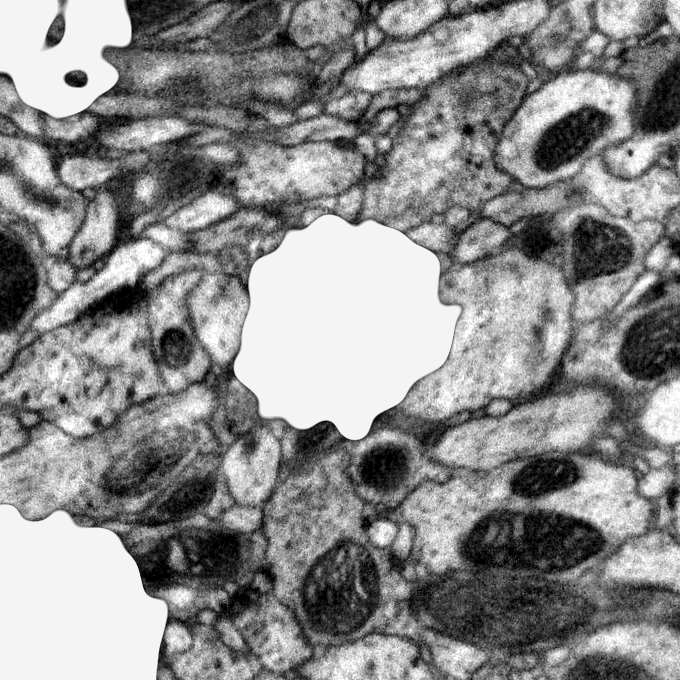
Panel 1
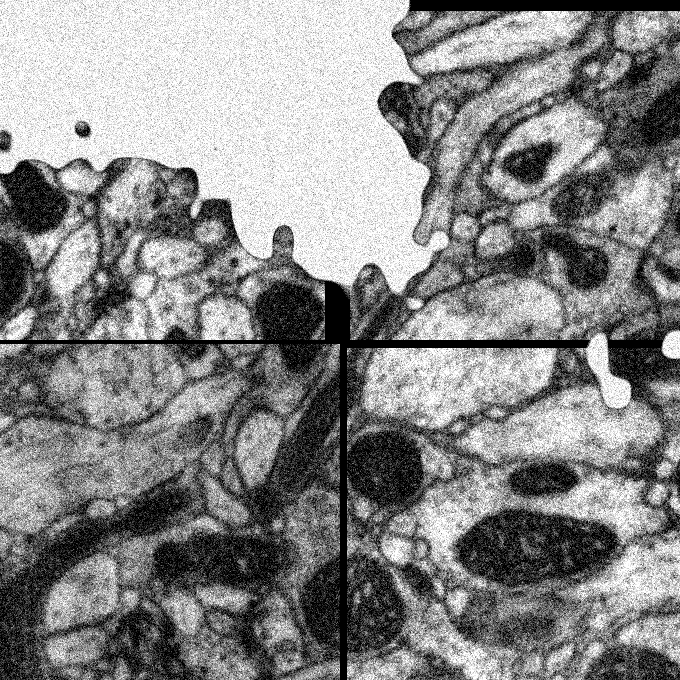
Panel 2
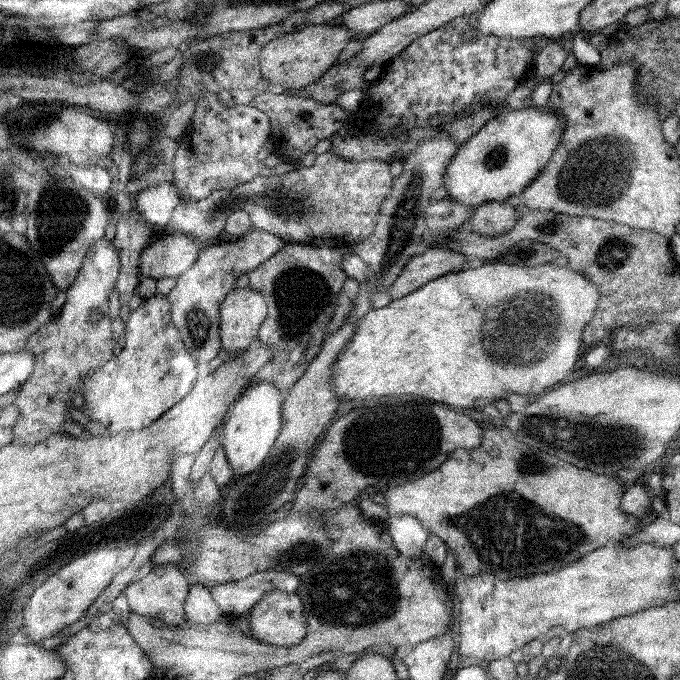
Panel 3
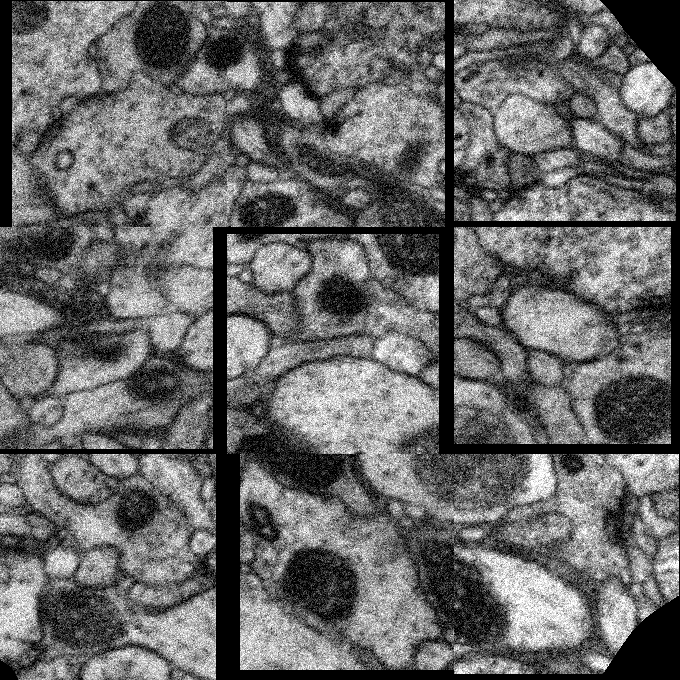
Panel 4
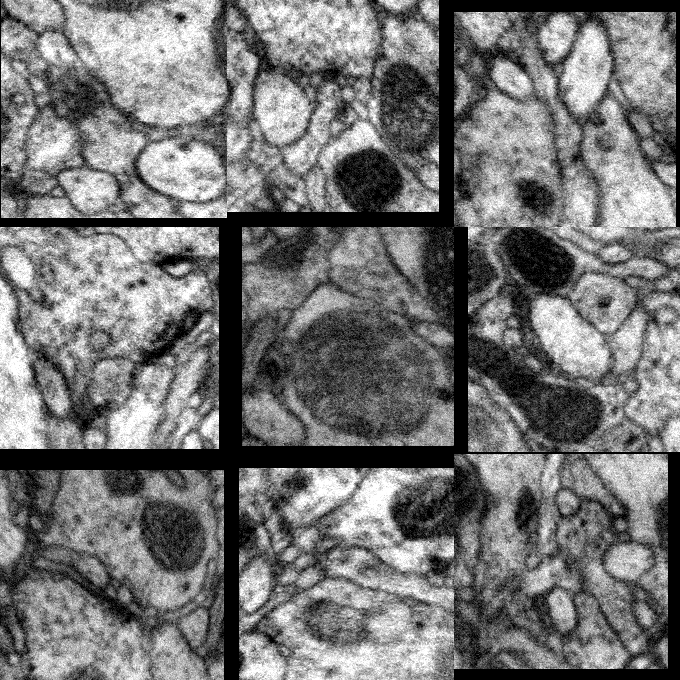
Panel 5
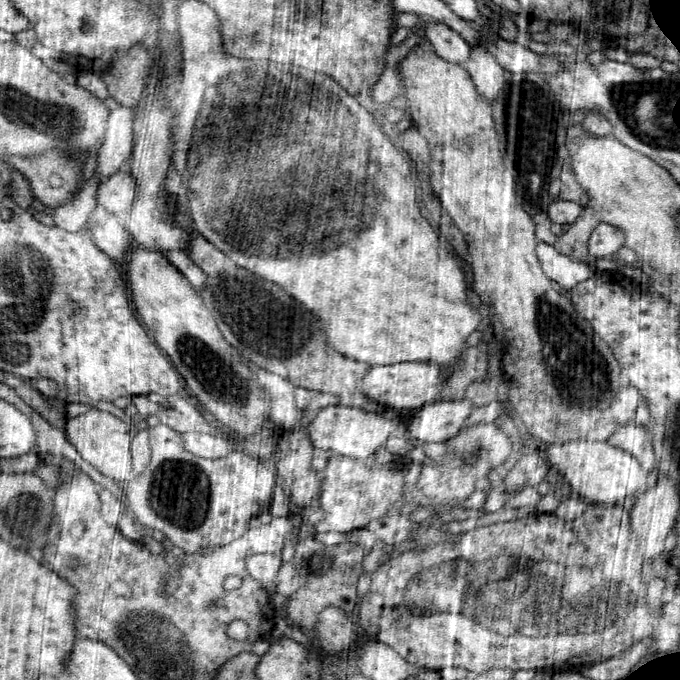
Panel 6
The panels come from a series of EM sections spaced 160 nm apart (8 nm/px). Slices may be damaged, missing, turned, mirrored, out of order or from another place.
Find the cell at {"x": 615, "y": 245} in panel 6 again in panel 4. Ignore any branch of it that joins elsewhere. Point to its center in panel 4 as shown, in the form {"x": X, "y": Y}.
{"x": 97, "y": 568}

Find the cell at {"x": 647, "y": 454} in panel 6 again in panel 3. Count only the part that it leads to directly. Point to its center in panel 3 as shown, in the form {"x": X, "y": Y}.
{"x": 161, "y": 596}

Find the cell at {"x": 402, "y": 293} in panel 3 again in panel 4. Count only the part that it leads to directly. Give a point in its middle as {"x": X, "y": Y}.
{"x": 466, "y": 358}

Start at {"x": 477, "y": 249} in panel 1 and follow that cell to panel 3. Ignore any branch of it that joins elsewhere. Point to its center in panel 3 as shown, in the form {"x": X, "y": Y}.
{"x": 494, "y": 219}

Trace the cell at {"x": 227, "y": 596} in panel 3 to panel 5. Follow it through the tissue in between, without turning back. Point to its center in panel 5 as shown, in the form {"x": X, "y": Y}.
{"x": 559, "y": 607}

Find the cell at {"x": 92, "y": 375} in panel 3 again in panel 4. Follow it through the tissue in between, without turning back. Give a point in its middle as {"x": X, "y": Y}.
{"x": 157, "y": 228}

